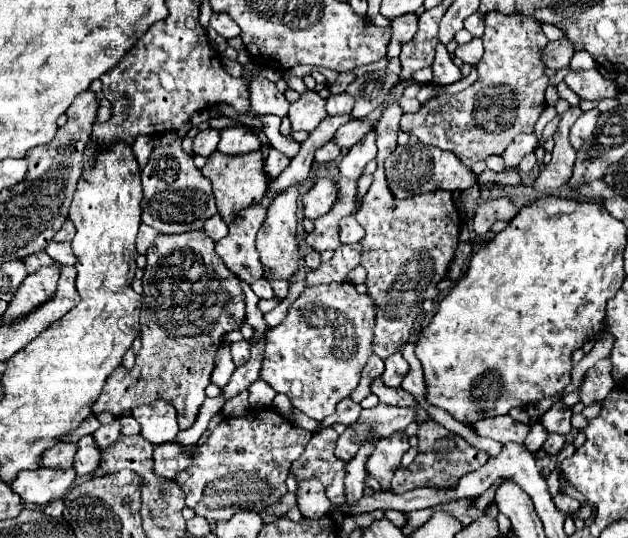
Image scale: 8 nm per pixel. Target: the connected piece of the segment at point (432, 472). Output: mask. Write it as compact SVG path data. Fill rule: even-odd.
M433 420L419 426L417 438L419 438L417 458L407 468L399 468L391 480L395 494L403 494L403 492L409 492L413 488L423 488L423 486L427 486L427 488L455 488L461 476L465 476L473 470L479 470L489 458L485 452L473 448L461 436L455 436L455 434L443 436L443 426Z

